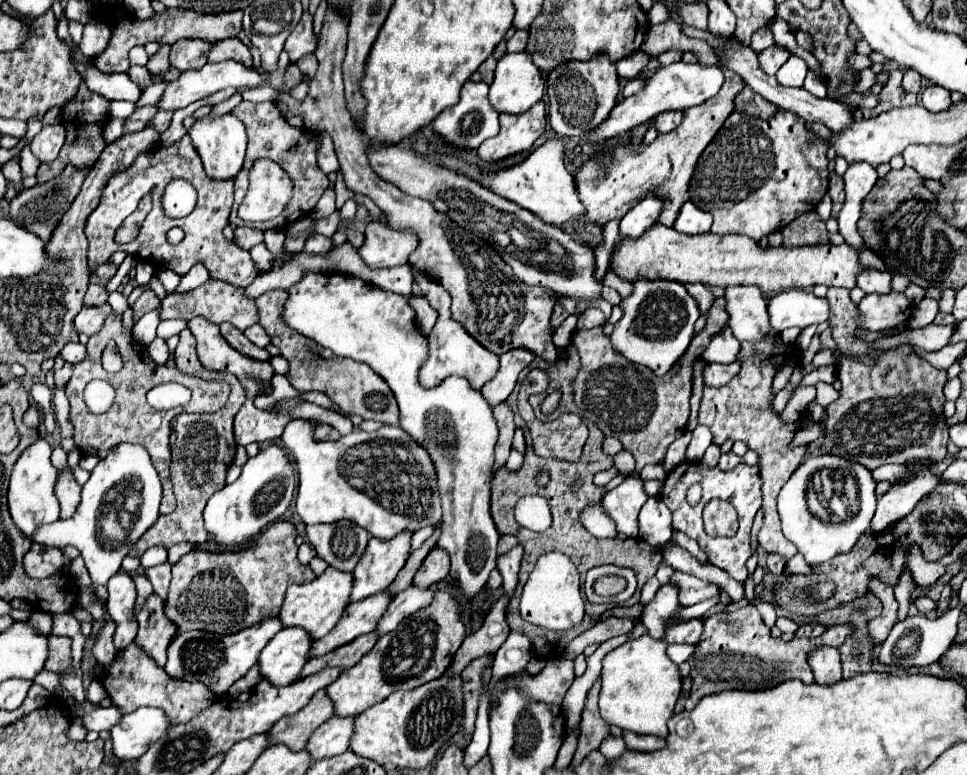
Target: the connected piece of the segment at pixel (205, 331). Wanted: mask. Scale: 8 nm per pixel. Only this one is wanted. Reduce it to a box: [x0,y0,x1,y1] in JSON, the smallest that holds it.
[189,318,275,400]

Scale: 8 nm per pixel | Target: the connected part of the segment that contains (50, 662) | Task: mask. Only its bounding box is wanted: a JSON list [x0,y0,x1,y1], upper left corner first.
[45,636,72,672]

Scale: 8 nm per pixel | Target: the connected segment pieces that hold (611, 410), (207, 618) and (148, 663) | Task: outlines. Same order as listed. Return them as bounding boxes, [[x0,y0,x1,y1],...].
[[575,298,727,472],[165,522,315,634],[91,644,217,724]]

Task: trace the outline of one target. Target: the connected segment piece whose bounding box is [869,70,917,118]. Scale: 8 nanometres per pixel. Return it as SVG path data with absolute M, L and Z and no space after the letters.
M893 70L889 74L889 82L883 86L881 90L881 102L875 110L871 110L869 118L871 116L877 116L881 112L887 112L887 110L893 110L893 108L899 108L899 106L913 106L917 102L917 96L915 94L907 94L901 86L901 70Z

